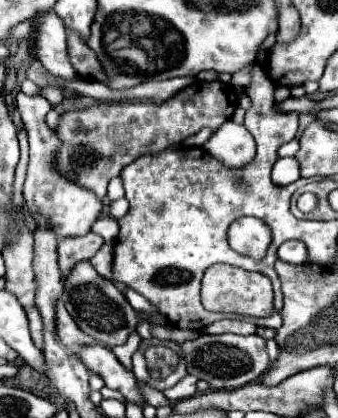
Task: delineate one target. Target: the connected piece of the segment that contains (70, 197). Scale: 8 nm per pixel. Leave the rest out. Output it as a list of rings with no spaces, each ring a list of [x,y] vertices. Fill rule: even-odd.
[[[20,91],[16,94],[16,106],[20,110],[22,122],[26,124],[30,140],[30,164],[24,182],[24,206],[28,214],[34,218],[36,228],[52,228],[58,238],[88,234],[102,210],[102,202],[86,188],[80,188],[74,182],[64,180],[58,172],[54,172],[54,154],[60,148],[60,140],[44,124],[44,114],[52,108],[50,102],[40,94],[28,96]]]

